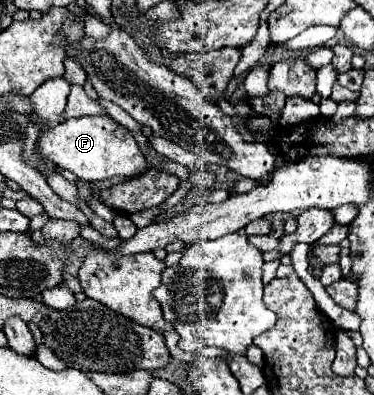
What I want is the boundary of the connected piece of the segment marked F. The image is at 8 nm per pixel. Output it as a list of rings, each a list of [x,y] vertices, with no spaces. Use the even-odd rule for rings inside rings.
[[[81,116],[81,118],[69,118],[53,128],[45,128],[39,134],[37,150],[43,158],[51,160],[57,168],[73,172],[77,178],[87,182],[105,180],[111,176],[135,176],[143,168],[147,168],[147,162],[133,138],[133,134],[115,122],[111,116]]]

